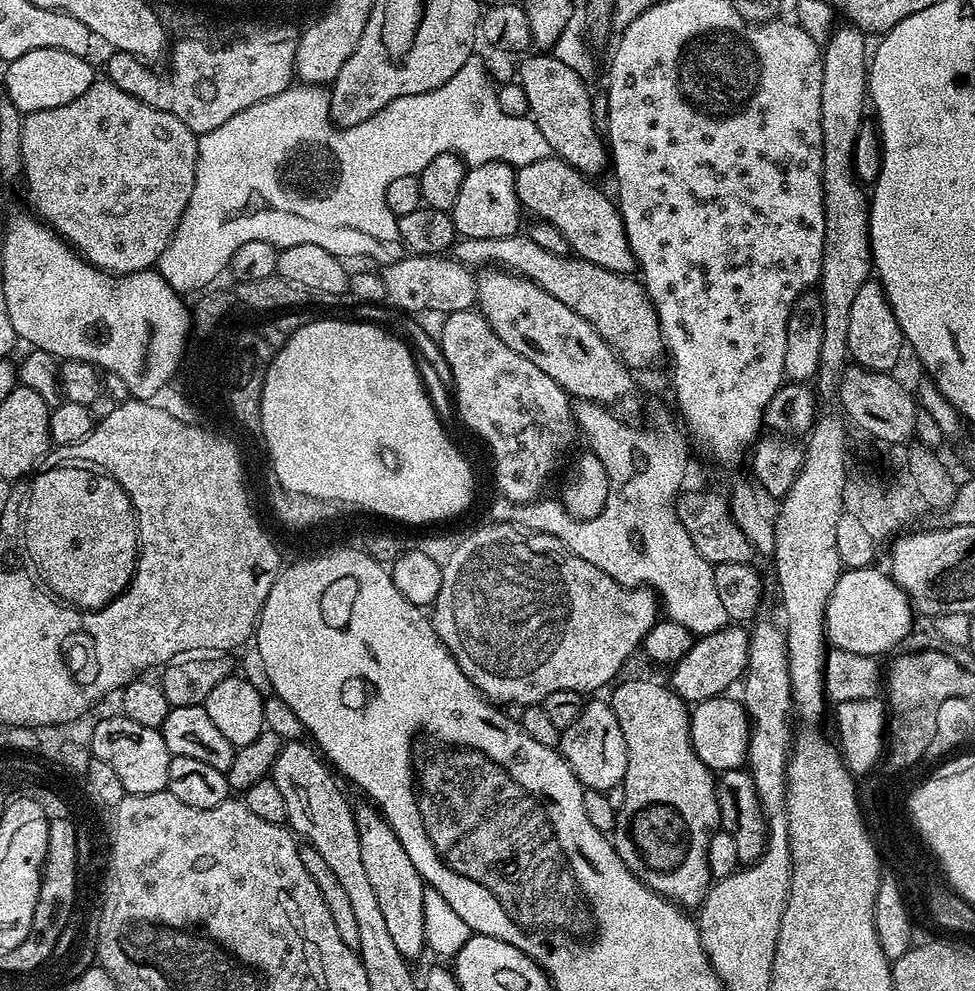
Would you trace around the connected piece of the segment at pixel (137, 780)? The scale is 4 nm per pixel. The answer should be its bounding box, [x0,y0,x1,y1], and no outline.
[90,716,173,795]

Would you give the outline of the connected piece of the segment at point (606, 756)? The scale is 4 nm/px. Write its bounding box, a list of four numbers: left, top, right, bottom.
[558,698,626,792]

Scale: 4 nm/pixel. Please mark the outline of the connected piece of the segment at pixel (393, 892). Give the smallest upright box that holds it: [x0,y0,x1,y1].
[353,803,426,962]

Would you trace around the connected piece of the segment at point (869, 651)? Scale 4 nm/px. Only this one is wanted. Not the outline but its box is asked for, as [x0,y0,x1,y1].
[824,567,914,657]

